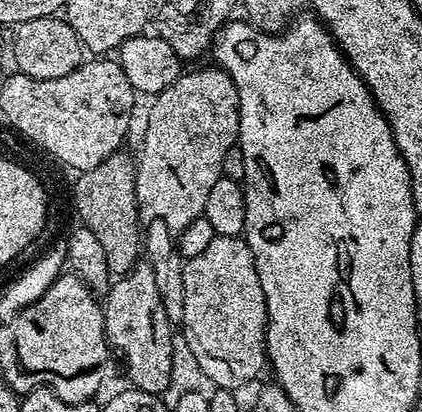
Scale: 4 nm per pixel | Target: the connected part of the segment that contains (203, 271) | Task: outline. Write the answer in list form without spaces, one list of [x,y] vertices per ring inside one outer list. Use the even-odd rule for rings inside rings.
[[[239,235],[216,236],[203,253],[186,260],[182,280],[185,290],[182,342],[190,347],[205,380],[209,384],[213,383],[213,388],[241,389],[266,367],[268,358],[266,293],[262,293],[262,281],[258,281],[258,269],[254,265],[254,253],[250,245]]]

